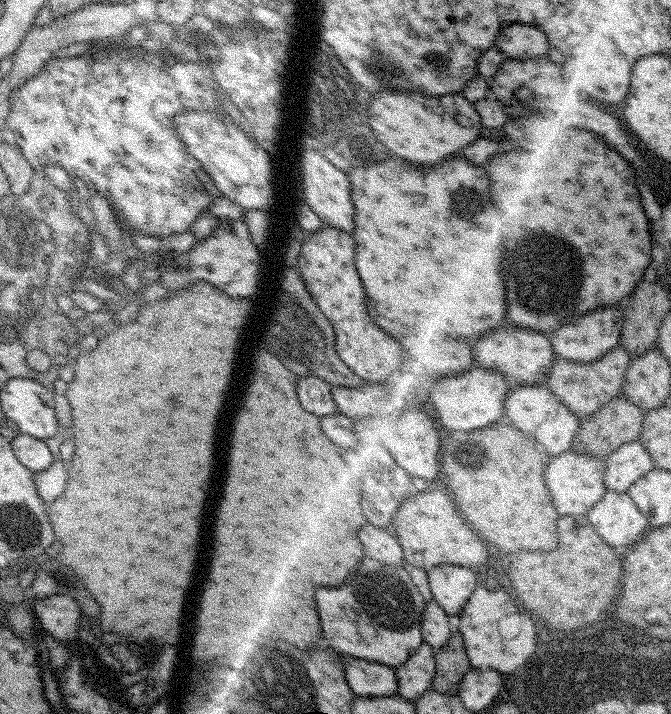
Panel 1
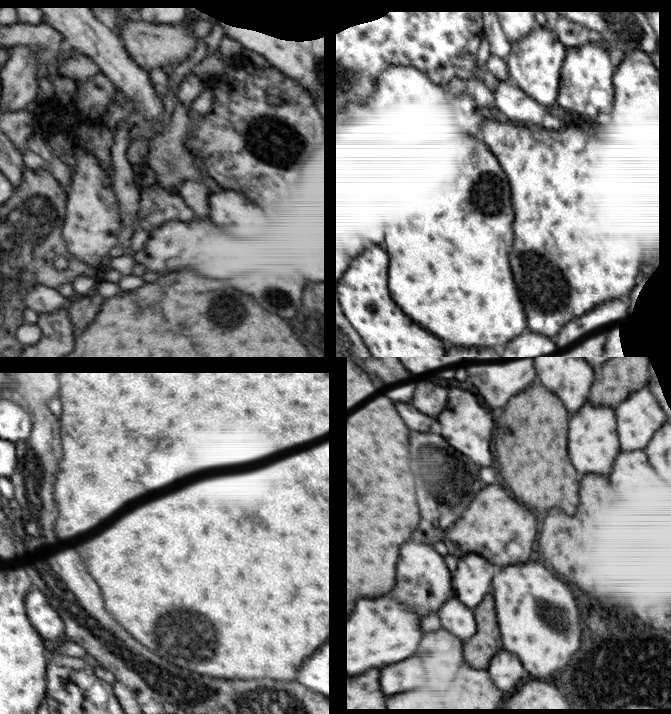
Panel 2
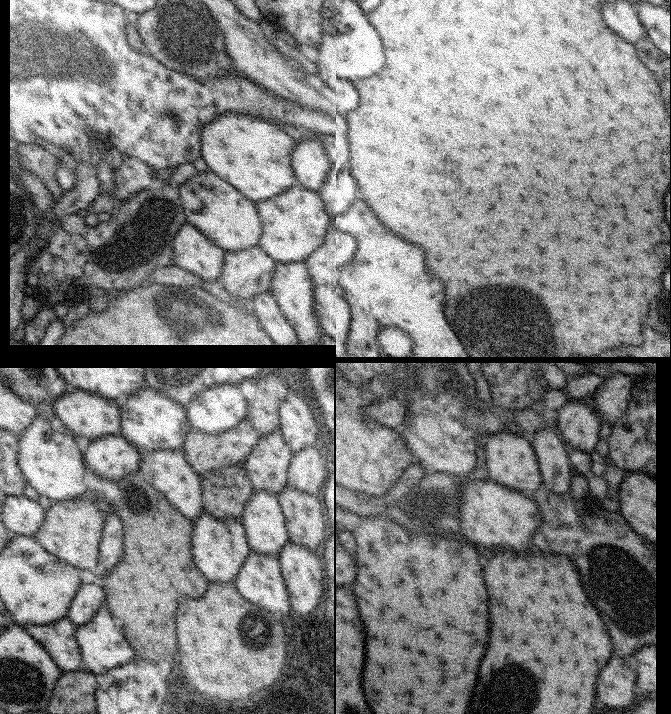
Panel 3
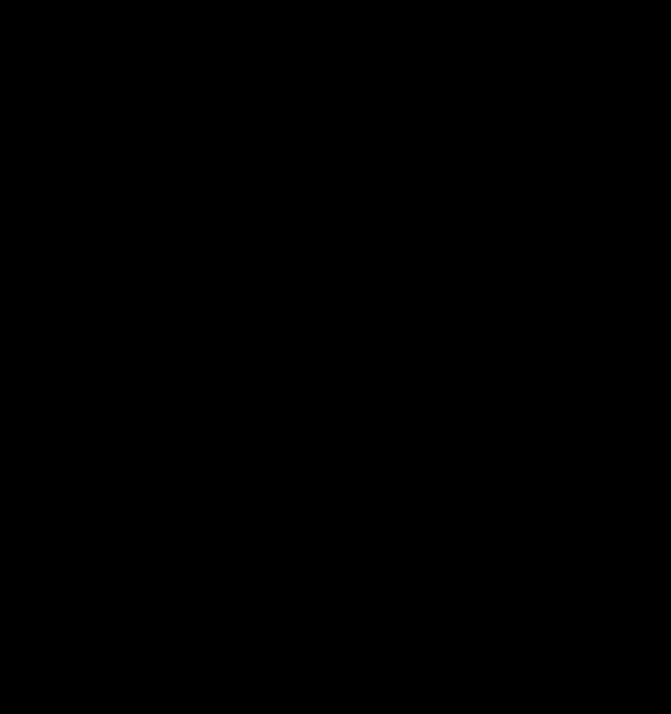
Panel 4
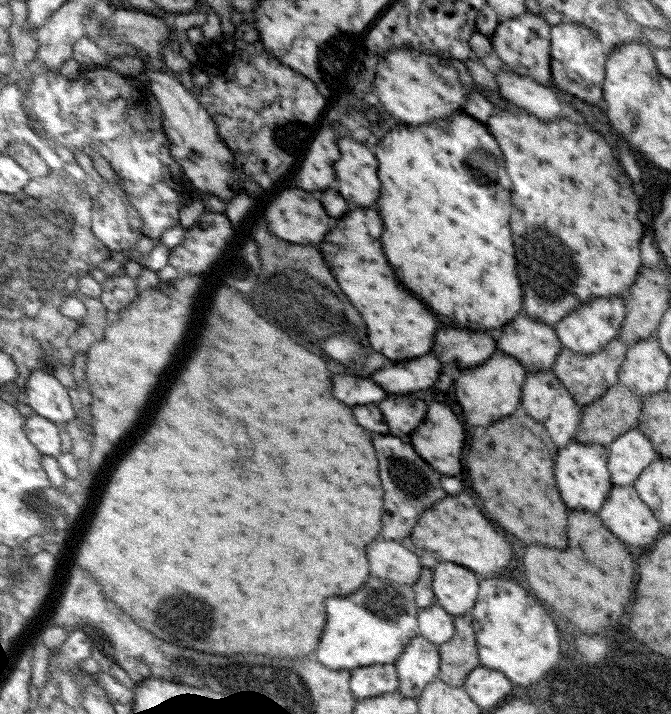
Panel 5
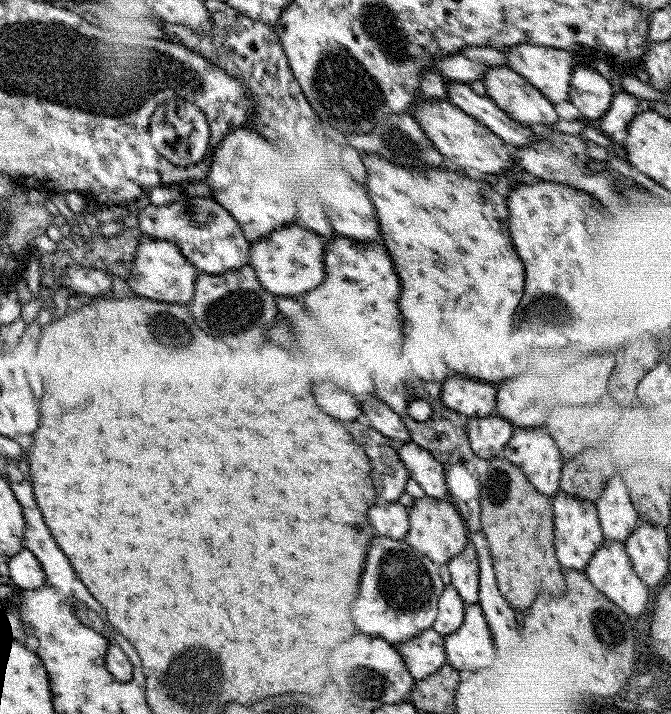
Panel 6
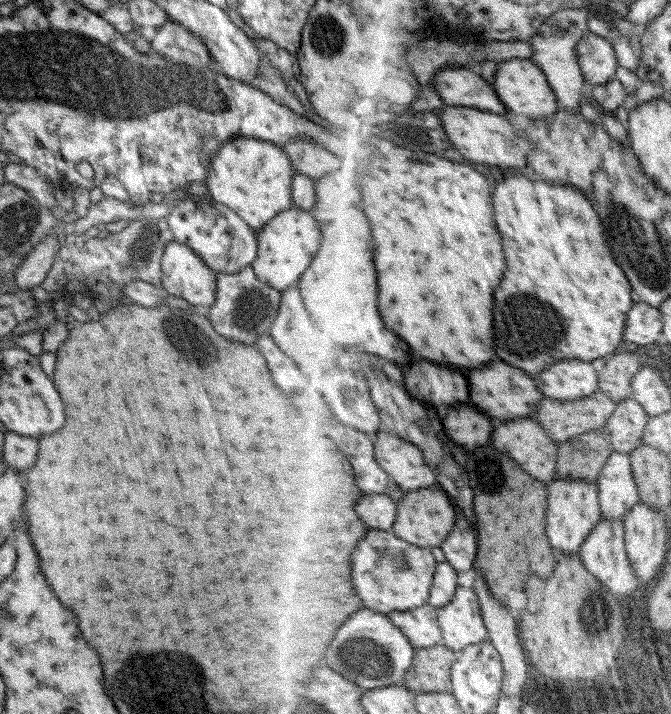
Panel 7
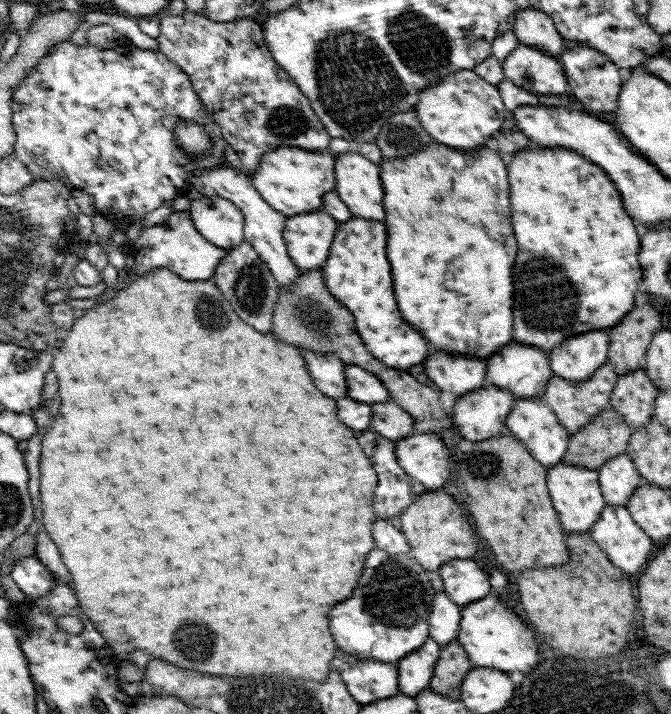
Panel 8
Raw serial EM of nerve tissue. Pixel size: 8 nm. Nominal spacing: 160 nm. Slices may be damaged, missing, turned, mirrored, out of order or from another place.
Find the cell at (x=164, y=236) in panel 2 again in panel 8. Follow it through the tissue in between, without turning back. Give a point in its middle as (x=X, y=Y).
(x=178, y=245)

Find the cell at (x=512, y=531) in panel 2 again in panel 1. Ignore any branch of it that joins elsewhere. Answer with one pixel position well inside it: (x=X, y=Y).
(x=431, y=531)

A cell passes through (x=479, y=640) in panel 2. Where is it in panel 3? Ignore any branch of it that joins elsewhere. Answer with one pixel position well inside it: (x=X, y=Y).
(x=76, y=693)

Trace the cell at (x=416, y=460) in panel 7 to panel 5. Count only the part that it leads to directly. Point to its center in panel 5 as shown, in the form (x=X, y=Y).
(x=439, y=441)

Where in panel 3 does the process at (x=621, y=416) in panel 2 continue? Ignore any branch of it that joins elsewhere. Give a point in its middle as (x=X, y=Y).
(x=262, y=518)

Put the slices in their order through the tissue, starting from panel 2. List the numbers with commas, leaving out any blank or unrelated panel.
2, 5, 1, 8, 6, 7, 3

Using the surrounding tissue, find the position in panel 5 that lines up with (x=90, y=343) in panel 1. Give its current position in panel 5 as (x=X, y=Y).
(x=100, y=329)

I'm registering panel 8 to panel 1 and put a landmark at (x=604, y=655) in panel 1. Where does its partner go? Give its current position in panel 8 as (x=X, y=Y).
(x=630, y=678)

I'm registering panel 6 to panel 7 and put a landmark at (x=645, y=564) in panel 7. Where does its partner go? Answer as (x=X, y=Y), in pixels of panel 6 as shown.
(x=648, y=593)

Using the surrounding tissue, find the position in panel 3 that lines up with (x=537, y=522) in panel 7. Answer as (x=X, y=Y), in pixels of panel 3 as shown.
(x=190, y=544)

